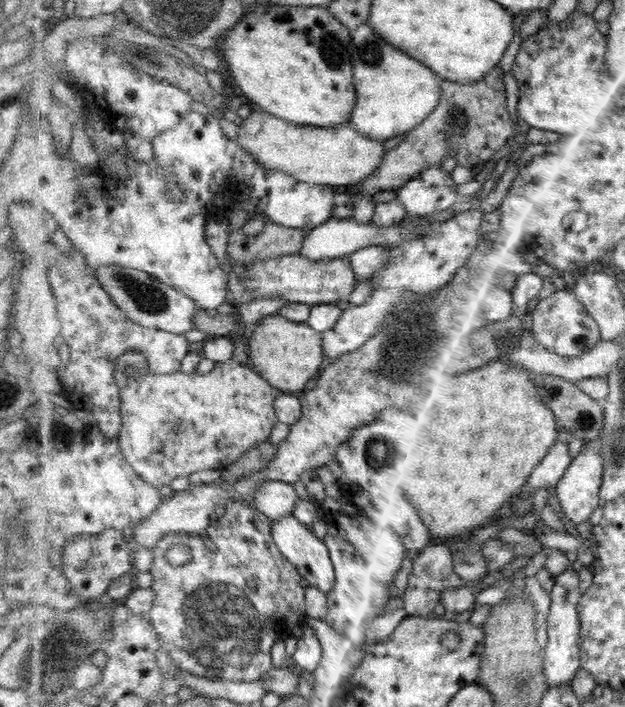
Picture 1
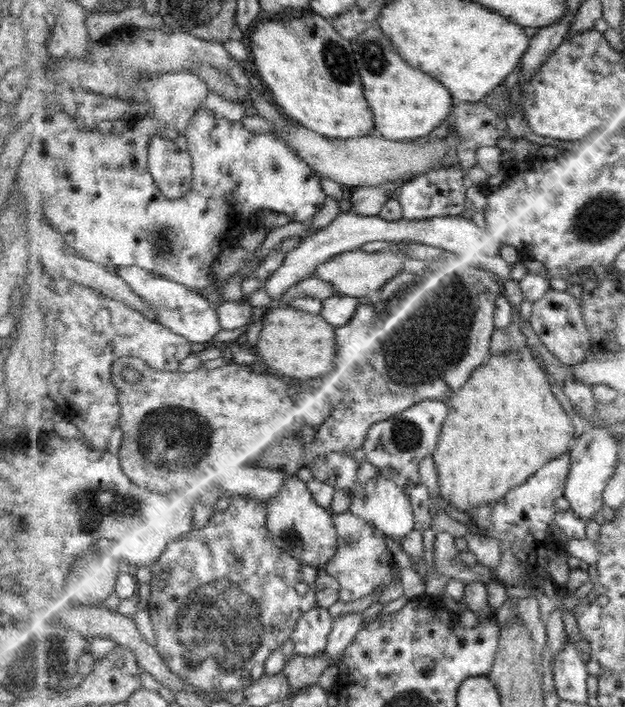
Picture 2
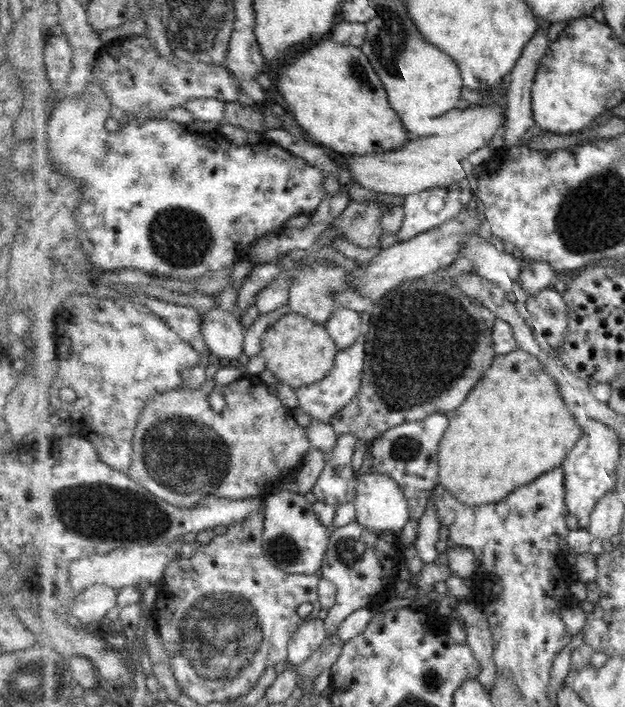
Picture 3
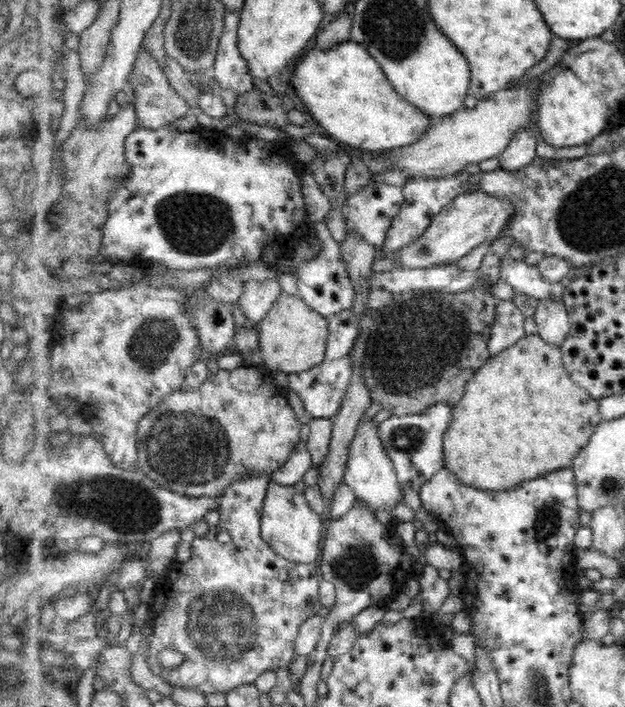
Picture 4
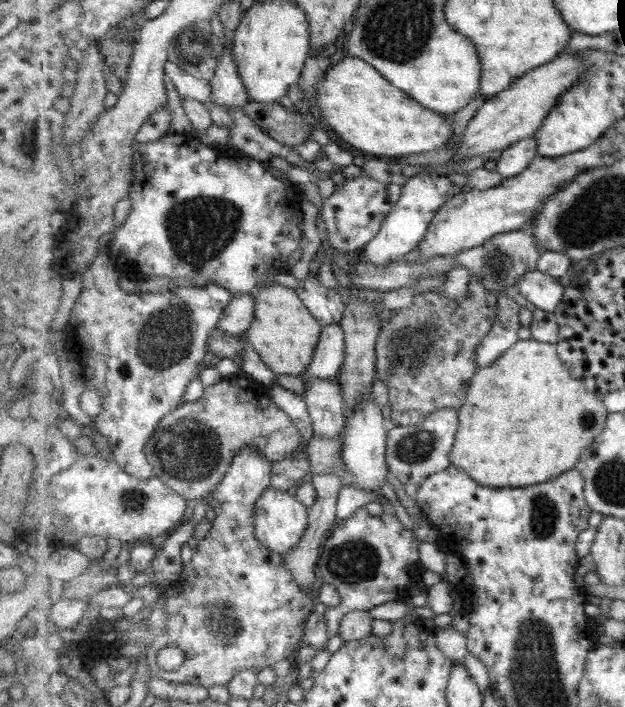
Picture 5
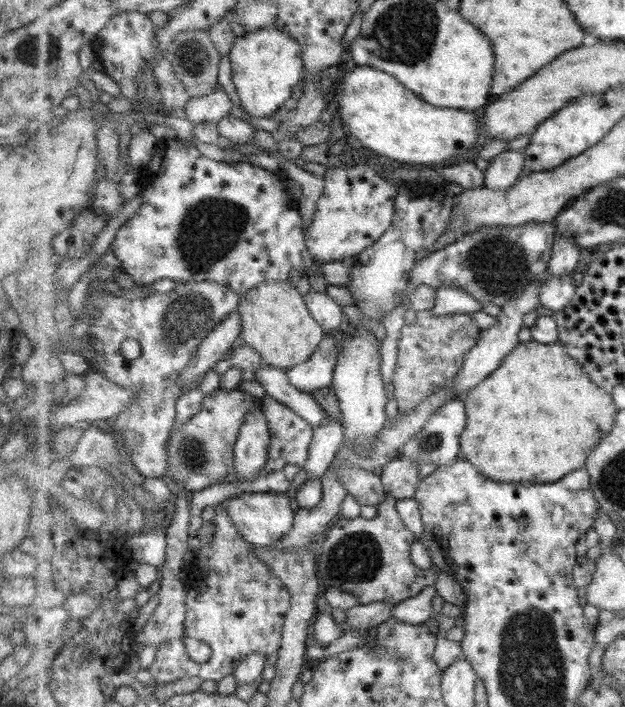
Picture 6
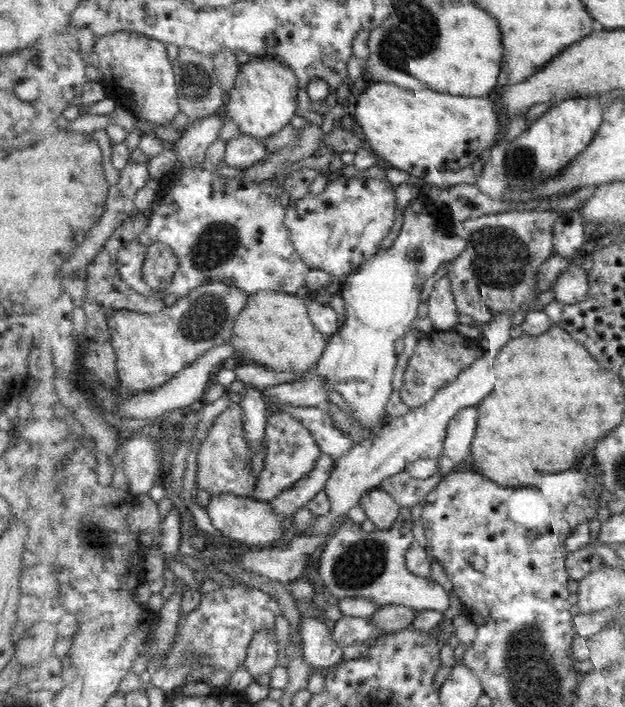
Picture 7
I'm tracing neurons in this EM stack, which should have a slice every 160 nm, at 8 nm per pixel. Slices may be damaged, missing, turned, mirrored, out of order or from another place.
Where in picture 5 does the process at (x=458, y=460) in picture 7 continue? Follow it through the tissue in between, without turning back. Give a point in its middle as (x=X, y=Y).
(x=414, y=453)

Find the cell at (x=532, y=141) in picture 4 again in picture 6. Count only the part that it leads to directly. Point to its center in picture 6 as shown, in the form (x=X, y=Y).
(x=504, y=172)

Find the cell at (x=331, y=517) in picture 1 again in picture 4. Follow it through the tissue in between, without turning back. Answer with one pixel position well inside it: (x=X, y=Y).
(x=370, y=471)

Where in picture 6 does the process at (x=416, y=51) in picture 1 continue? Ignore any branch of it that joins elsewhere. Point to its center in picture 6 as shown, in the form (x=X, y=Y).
(x=530, y=24)

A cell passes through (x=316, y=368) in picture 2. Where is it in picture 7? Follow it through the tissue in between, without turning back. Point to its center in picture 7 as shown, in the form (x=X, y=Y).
(x=275, y=330)

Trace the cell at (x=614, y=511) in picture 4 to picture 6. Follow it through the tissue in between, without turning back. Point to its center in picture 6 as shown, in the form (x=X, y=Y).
(x=612, y=591)

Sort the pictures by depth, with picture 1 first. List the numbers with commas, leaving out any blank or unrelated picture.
1, 2, 3, 4, 5, 6, 7

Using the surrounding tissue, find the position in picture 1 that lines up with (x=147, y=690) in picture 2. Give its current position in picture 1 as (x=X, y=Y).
(x=150, y=688)

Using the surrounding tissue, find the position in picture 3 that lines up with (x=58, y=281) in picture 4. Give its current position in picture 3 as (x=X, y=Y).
(x=63, y=294)

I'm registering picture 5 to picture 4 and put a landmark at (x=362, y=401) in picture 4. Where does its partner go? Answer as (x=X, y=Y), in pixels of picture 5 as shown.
(x=361, y=407)

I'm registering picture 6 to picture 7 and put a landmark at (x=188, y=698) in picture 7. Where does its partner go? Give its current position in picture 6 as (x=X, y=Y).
(x=184, y=689)

